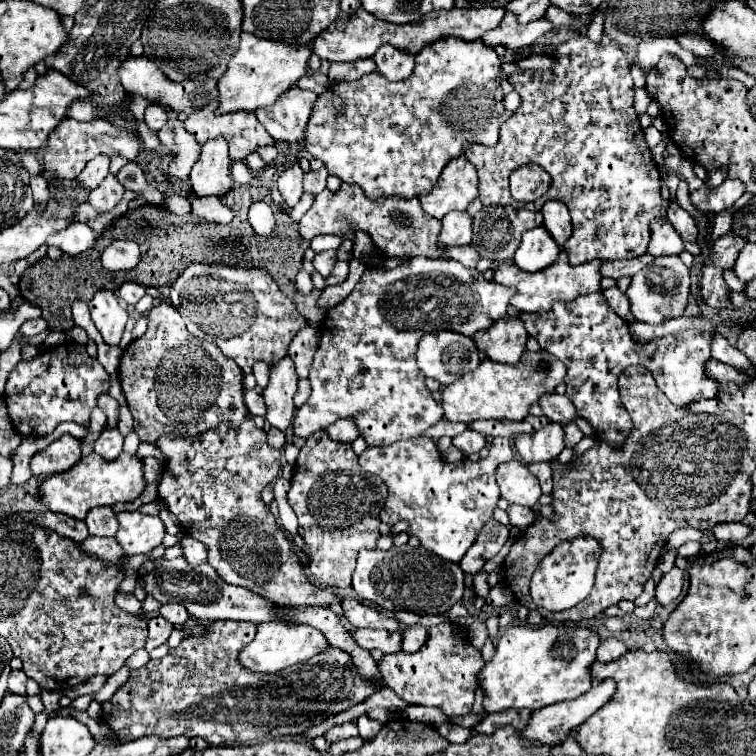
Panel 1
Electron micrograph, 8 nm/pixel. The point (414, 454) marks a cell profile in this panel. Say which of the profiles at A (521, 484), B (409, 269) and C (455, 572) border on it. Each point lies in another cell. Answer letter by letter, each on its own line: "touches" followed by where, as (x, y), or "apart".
A: touches (495, 477)
B: touches (396, 442)
C: touches (438, 556)

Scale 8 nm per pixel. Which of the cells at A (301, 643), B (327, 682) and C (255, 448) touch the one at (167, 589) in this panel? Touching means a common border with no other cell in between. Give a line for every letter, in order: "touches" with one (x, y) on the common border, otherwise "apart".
A: touches (267, 621)
B: touches (234, 620)
C: touches (239, 585)

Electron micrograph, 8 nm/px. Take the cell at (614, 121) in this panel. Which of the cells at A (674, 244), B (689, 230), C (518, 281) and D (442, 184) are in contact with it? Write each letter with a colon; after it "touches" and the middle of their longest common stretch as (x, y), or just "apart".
A: touches (649, 230)
B: touches (666, 209)
C: touches (578, 264)
D: touches (476, 173)

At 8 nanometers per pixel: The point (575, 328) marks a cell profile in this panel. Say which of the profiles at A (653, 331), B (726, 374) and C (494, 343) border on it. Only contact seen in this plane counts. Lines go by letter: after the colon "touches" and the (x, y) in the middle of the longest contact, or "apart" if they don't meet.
A: touches (637, 339)
B: touches (706, 372)
C: touches (525, 326)

